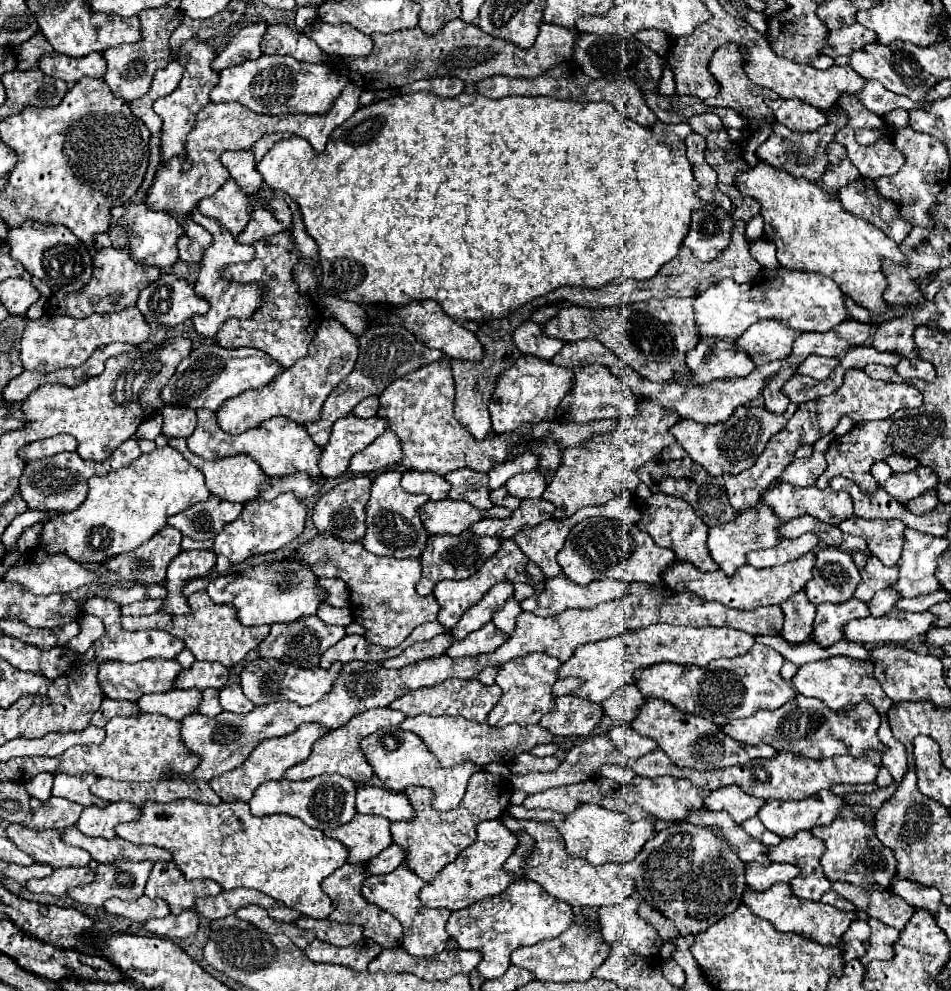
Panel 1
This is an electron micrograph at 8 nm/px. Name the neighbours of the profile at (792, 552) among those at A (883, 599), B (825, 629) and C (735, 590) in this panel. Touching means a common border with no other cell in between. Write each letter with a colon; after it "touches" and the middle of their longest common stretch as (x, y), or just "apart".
A: apart
B: apart
C: touches (778, 564)

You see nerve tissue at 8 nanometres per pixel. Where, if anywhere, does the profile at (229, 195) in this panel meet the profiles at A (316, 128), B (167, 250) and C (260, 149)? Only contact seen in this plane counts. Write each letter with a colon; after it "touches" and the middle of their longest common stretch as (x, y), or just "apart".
A: touches (213, 193)
B: apart
C: apart

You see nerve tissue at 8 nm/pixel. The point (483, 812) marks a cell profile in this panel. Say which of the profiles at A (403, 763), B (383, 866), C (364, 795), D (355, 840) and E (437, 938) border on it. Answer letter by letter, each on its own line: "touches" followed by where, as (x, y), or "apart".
A: touches (432, 794)
B: touches (402, 849)
C: touches (411, 806)
D: touches (390, 832)
E: touches (415, 873)

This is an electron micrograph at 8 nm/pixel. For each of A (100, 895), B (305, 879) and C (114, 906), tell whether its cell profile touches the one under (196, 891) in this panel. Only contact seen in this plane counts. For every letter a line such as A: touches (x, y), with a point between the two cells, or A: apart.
A: touches (148, 877)
B: touches (196, 878)
C: touches (159, 898)

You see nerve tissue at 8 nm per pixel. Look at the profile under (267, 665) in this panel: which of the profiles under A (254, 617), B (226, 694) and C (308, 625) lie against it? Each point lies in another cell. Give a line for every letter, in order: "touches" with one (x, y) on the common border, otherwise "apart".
A: apart
B: touches (246, 696)
C: touches (287, 662)

